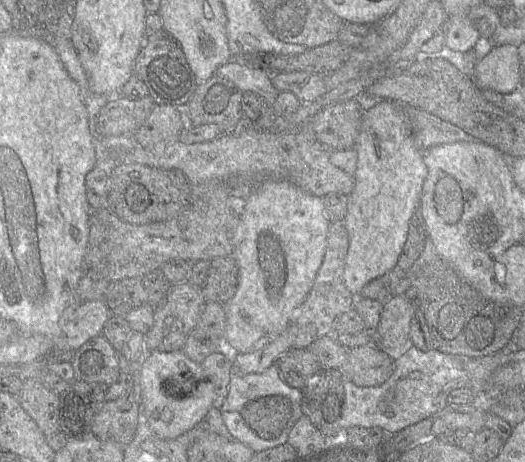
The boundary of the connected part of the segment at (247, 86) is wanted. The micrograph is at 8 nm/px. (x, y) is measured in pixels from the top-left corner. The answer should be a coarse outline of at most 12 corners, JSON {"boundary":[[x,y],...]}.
{"boundary":[[229,61],[215,75],[272,106],[280,93],[272,73]]}

